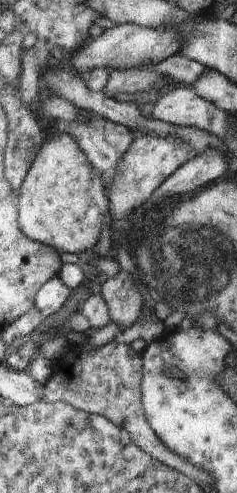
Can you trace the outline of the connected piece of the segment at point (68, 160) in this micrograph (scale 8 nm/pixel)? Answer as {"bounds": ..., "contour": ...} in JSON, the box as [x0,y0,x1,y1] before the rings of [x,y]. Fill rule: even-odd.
{"bounds":[18,133,112,254],"contour":[[[45,133],[42,147],[20,186],[18,201],[22,233],[64,253],[78,254],[96,247],[102,228],[112,221],[101,174],[68,133]]]}

